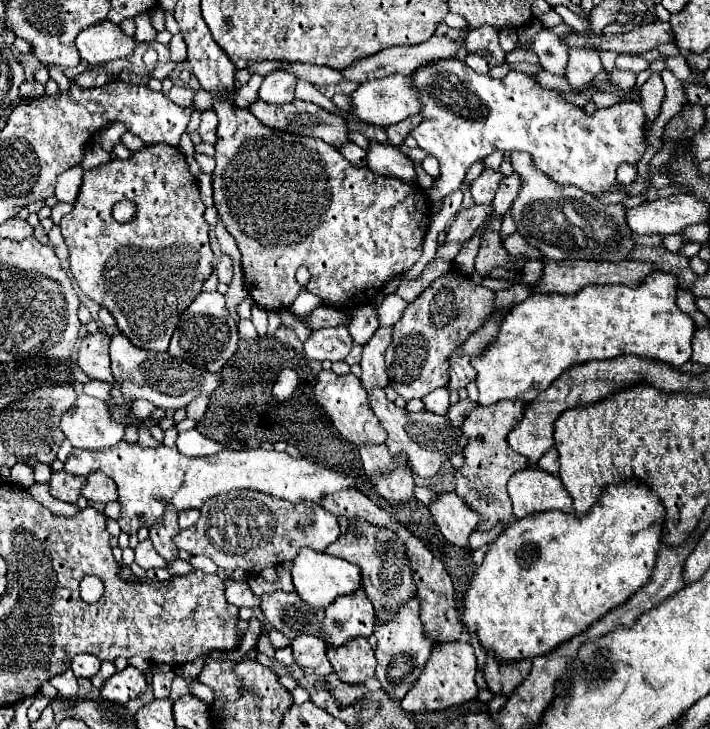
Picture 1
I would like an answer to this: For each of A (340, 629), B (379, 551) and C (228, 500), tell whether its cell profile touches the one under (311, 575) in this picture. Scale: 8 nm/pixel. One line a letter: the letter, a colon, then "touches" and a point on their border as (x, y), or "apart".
A: touches (342, 596)
B: touches (347, 561)
C: touches (307, 547)

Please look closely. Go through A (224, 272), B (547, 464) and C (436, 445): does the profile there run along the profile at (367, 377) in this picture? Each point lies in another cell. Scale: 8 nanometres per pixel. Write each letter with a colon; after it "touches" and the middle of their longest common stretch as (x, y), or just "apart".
A: apart
B: apart
C: touches (376, 389)

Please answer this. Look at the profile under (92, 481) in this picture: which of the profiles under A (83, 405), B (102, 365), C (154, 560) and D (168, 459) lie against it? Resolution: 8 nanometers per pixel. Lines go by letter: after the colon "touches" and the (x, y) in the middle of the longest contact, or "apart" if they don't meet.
A: apart
B: apart
C: apart
D: touches (107, 477)

